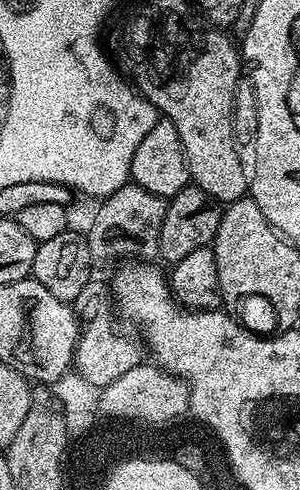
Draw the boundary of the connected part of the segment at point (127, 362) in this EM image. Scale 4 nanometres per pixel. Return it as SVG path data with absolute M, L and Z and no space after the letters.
M92 280L88 284L84 284L84 288L79 294L76 295L76 300L72 303L74 307L74 314L78 317L78 321L80 323L80 329L78 331L78 343L76 344L76 348L74 349L74 361L72 363L73 369L78 372L80 377L88 380L89 383L95 384L112 384L112 380L117 380L119 376L124 376L124 372L128 372L131 368L136 368L143 361L142 354L143 351L140 349L138 351L138 346L133 342L130 338L125 338L124 335L118 334L118 330L114 327L114 318L116 319L116 302L112 297L112 290L109 285L106 286L102 282L98 282L98 280Z

